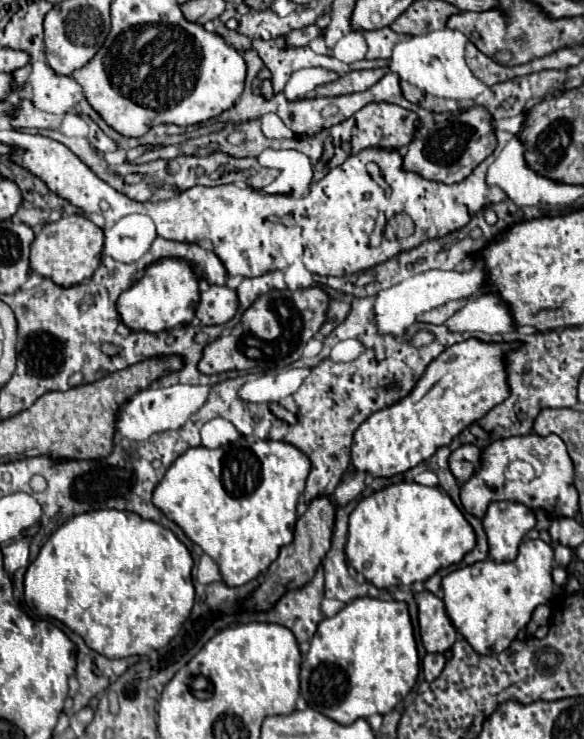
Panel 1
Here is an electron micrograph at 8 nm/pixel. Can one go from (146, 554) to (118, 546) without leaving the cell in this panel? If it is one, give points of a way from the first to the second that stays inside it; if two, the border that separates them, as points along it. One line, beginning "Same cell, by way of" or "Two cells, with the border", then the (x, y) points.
Same cell, by way of (118, 541)

